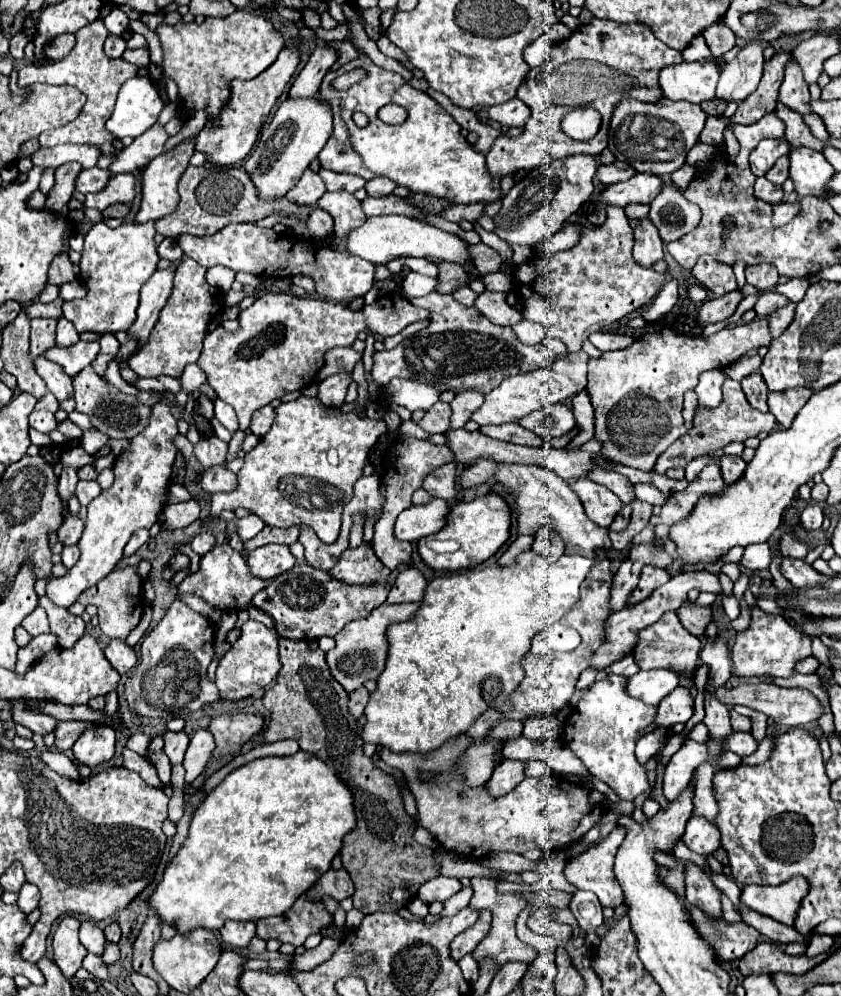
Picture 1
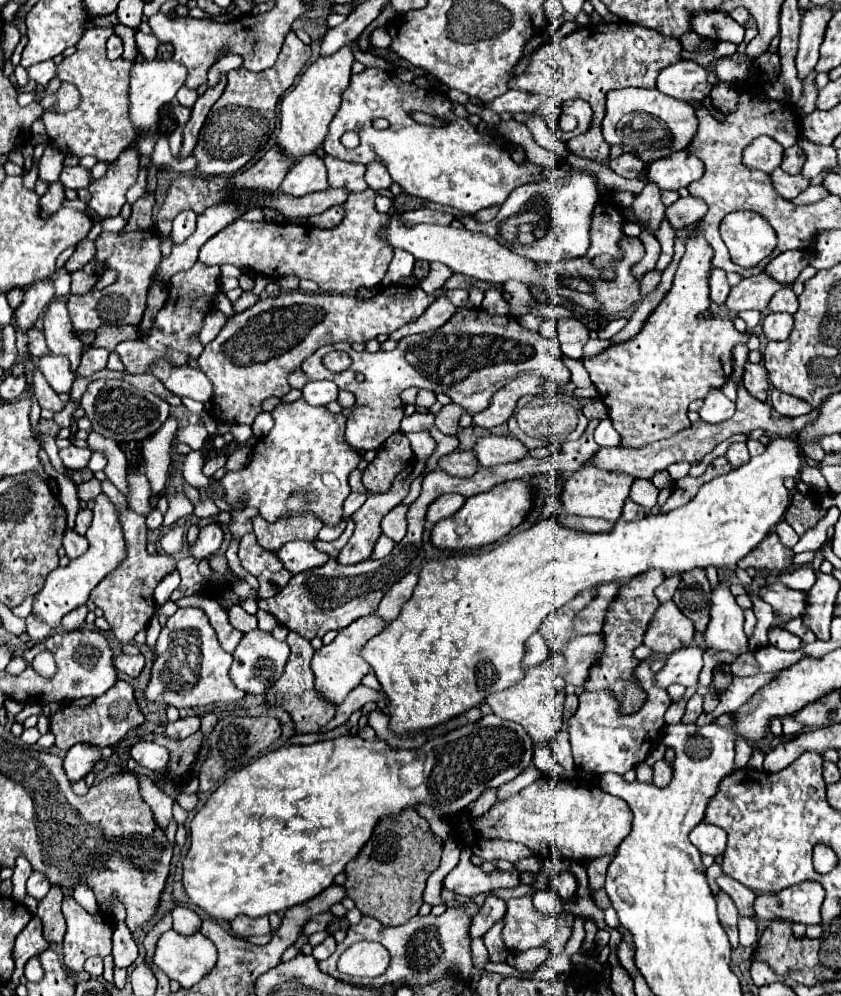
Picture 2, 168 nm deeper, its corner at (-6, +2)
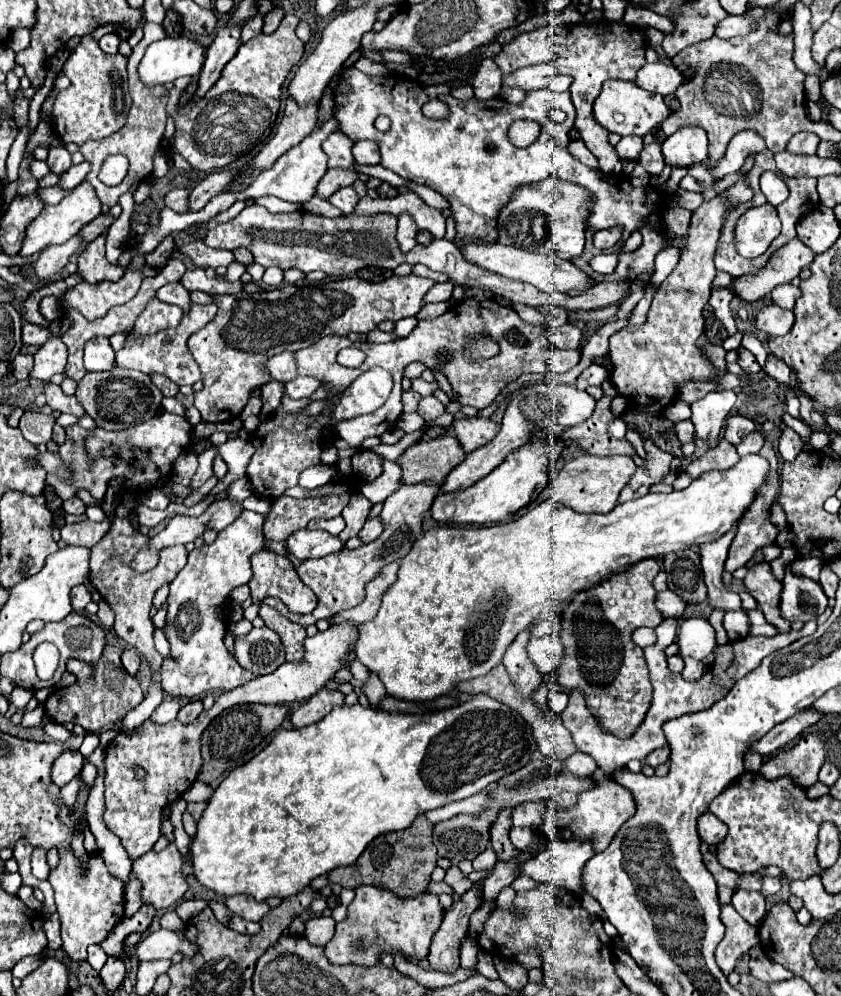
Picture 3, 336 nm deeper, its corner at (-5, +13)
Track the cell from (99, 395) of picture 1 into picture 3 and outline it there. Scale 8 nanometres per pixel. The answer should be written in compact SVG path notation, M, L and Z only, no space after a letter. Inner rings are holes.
M113 368L107 372L87 372L83 380L77 382L75 398L85 408L85 412L95 420L97 426L105 430L127 430L159 414L163 394L147 374L139 370Z

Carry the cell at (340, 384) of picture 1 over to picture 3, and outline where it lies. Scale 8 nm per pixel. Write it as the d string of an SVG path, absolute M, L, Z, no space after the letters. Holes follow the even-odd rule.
M297 376L285 382L285 396L289 398L307 398L319 388L319 382L309 376Z

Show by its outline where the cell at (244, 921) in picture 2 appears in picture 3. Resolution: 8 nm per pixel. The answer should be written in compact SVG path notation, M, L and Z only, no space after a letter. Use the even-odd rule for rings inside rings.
M229 896L229 898L225 898L225 904L231 912L235 912L241 918L251 920L251 922L259 922L269 912L267 902L257 902L251 896Z

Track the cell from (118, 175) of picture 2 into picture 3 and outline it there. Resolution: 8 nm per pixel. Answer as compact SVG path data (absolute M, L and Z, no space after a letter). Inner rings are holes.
M145 22L145 26L143 26L143 38L141 38L141 42L133 48L133 54L129 56L129 66L127 66L127 70L129 70L129 92L131 92L131 98L133 98L133 106L131 106L127 124L125 124L119 132L115 132L113 136L105 138L105 140L89 140L89 144L83 144L81 150L79 150L79 152L85 156L85 160L91 164L91 172L85 176L85 180L95 188L95 192L97 192L99 200L103 202L103 206L109 206L109 208L115 206L117 200L119 200L119 196L125 194L125 192L133 186L133 182L141 182L141 180L149 178L151 172L153 172L153 158L155 158L155 154L157 154L157 150L159 150L159 146L161 146L163 132L165 132L165 122L167 122L165 106L167 106L169 90L167 90L165 86L153 86L153 88L149 88L149 86L141 84L139 76L137 76L137 64L139 64L139 60L141 60L145 48L147 48L151 42L161 40L161 38L165 38L165 36L167 36L167 34L165 34L165 28L163 28L163 26L153 24L153 22ZM111 154L123 154L123 156L129 158L129 172L127 172L125 180L123 180L119 186L105 186L105 184L99 182L99 178L97 178L103 160L105 160L107 156L111 156Z

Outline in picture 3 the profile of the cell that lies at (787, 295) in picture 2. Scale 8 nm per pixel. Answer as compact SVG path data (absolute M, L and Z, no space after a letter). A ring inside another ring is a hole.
M783 284L783 286L777 286L773 292L771 292L771 298L777 306L781 308L787 308L787 310L793 310L797 298L801 296L801 290L793 284Z

